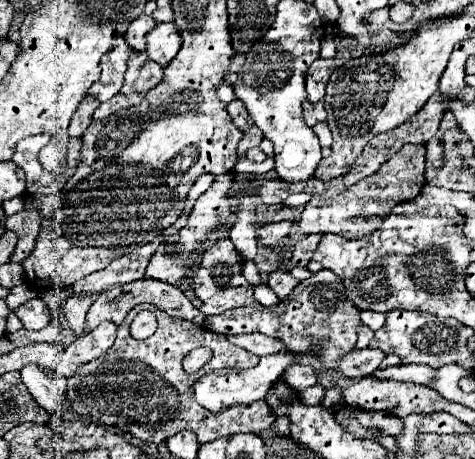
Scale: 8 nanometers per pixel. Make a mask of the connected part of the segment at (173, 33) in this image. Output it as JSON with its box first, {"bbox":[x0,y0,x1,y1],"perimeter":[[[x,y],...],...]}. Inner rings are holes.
{"bbox":[147,22,181,66],"perimeter":[[[175,22],[157,24],[147,34],[147,54],[161,66],[167,66],[181,48],[181,34]]]}

